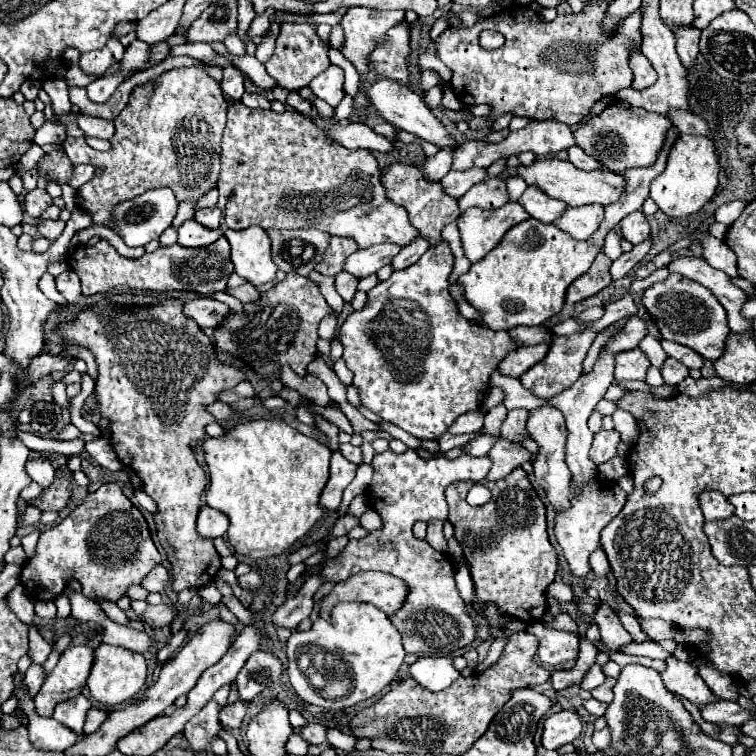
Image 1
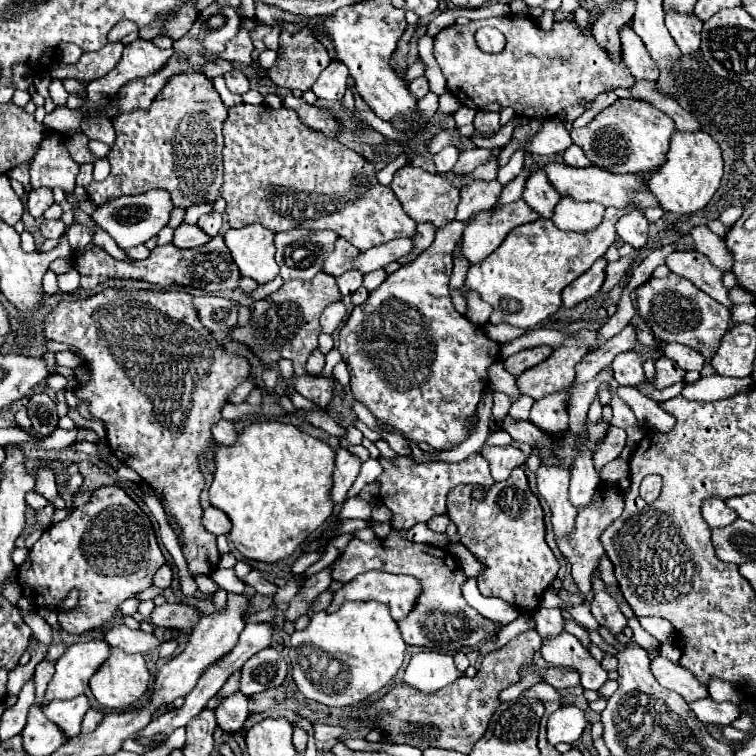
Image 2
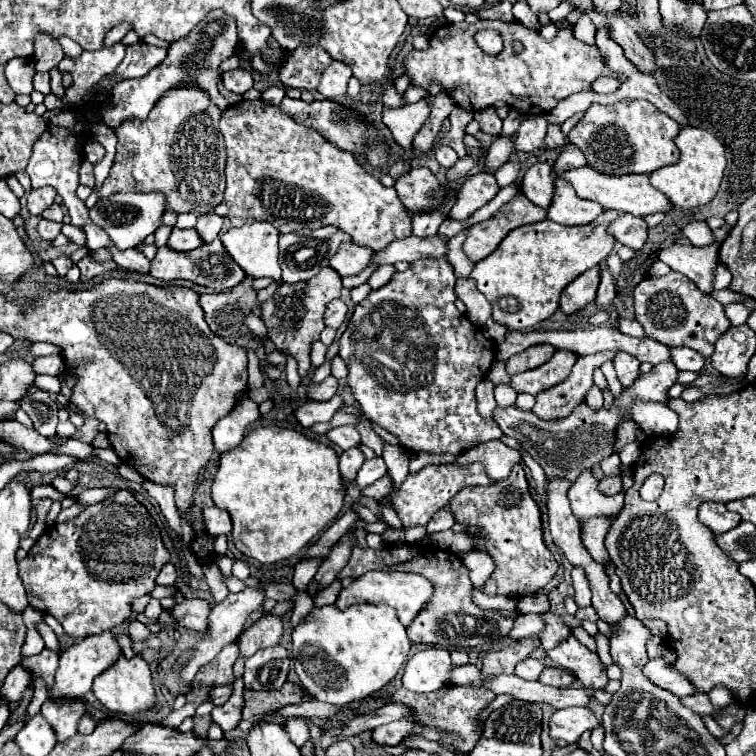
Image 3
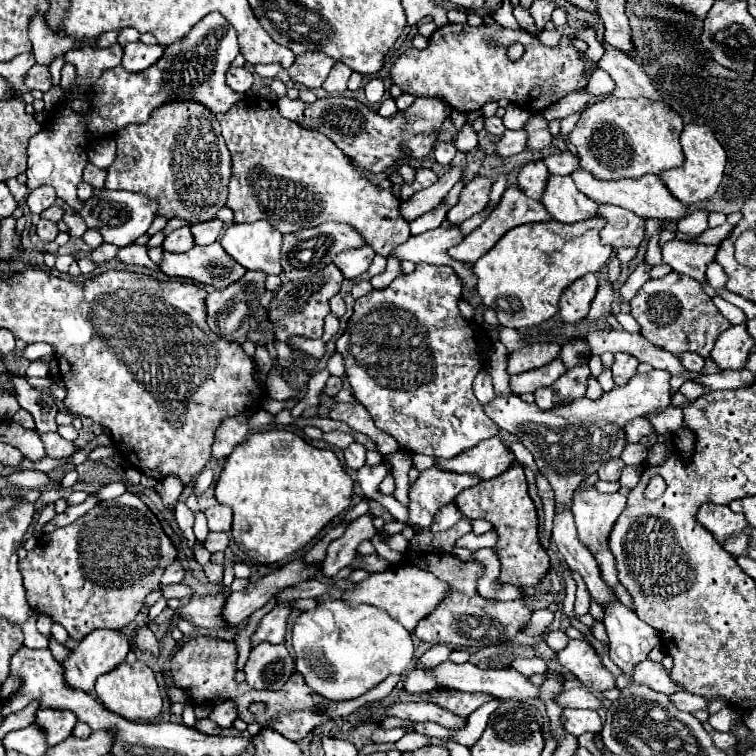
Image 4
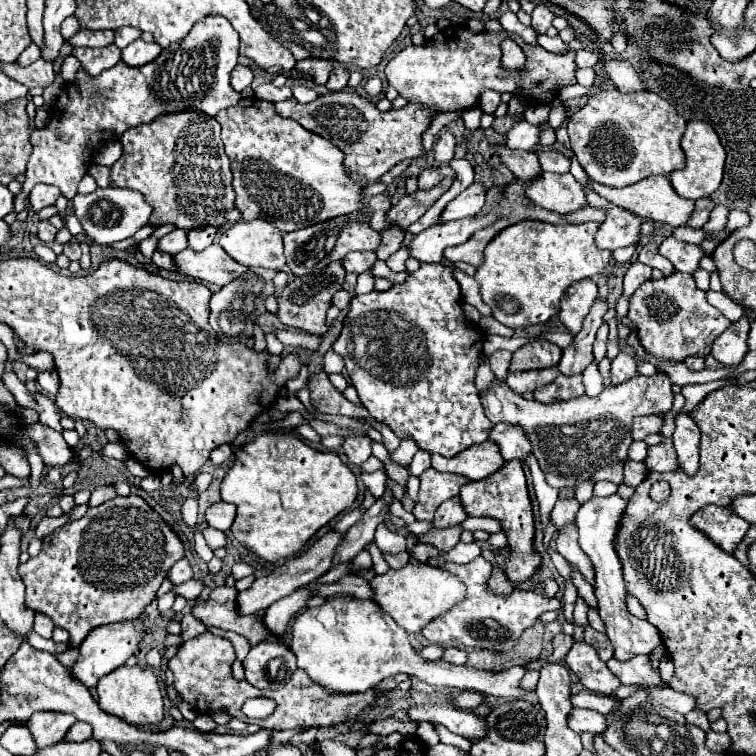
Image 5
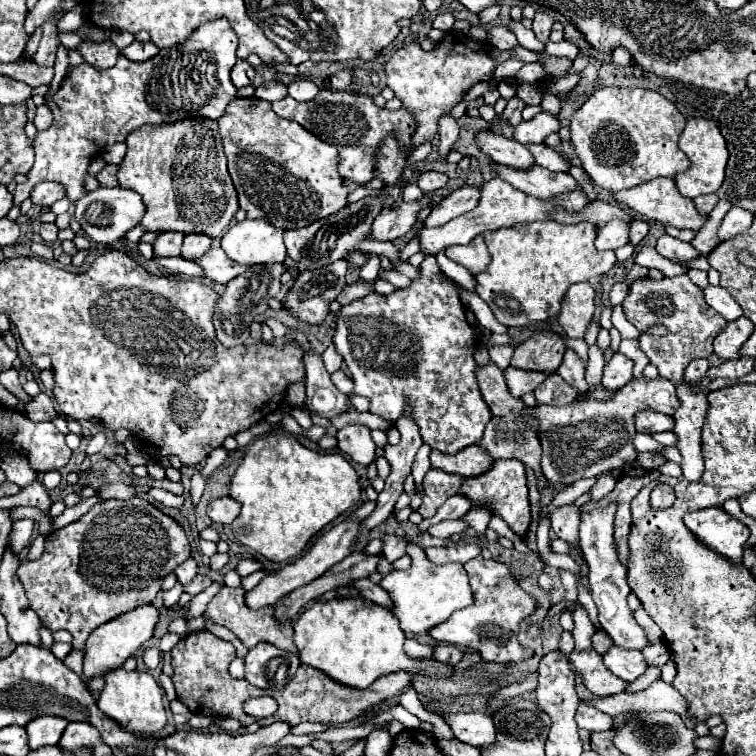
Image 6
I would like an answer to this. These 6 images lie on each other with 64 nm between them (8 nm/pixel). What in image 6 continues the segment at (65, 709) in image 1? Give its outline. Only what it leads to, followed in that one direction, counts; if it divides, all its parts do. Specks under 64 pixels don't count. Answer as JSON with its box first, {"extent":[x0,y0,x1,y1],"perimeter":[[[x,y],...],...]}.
{"extent":[26,716,68,750],"perimeter":[[[40,716],[38,720],[32,720],[32,724],[26,724],[30,748],[36,750],[40,746],[58,744],[66,726],[68,726],[68,720],[60,720],[58,716]]]}

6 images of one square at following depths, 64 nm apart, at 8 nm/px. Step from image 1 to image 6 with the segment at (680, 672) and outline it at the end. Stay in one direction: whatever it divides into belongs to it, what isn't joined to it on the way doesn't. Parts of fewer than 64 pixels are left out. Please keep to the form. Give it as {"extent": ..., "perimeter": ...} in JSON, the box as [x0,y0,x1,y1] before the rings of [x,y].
{"extent":[604,646,648,682],"perimeter":[[[612,646],[608,654],[604,654],[604,664],[606,668],[622,678],[624,682],[634,682],[640,678],[648,664],[644,664],[644,656],[638,650],[622,650],[618,646]]]}

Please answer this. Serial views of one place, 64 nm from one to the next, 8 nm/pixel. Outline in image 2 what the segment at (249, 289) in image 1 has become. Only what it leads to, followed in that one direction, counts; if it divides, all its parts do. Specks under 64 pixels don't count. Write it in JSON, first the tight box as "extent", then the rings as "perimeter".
{"extent":[248,275,284,301],"perimeter":[[[278,275],[273,281],[263,286],[259,286],[257,289],[249,293],[248,295],[254,298],[256,301],[262,300],[264,298],[267,298],[276,290],[278,290],[278,288],[280,288],[280,286],[282,286],[283,283],[284,283],[283,278],[280,275]]]}

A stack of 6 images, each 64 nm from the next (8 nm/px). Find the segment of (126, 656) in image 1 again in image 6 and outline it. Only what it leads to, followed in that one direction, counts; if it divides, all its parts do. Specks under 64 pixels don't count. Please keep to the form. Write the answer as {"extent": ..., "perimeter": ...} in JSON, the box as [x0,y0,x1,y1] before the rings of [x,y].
{"extent":[98,668,166,734],"perimeter":[[[124,668],[112,670],[104,676],[104,688],[100,690],[98,708],[114,718],[122,728],[134,734],[154,734],[166,724],[166,710],[162,706],[162,688],[148,672],[126,672]]]}

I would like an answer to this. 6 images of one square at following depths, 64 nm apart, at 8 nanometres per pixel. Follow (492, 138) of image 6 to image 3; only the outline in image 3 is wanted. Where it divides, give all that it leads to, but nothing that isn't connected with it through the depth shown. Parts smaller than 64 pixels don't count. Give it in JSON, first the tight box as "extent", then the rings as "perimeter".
{"extent":[522,162,552,208],"perimeter":[[[546,162],[534,164],[522,180],[522,194],[536,206],[548,208],[552,204],[552,170]]]}

